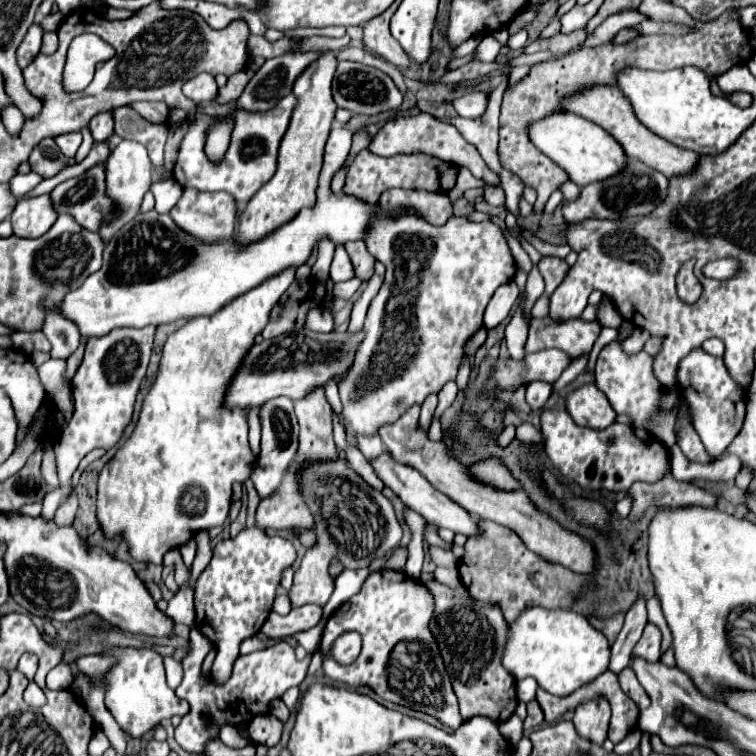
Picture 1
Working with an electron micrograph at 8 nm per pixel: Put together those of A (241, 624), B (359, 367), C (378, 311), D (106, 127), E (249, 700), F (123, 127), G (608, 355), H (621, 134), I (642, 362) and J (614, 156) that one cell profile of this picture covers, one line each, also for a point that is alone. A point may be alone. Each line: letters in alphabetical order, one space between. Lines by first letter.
A
B C
D
E
F
G I
H
J

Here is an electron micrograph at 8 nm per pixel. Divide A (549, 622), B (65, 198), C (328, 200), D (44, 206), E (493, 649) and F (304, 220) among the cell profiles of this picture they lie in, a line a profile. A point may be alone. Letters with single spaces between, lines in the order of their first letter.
A
B
C F
D
E

